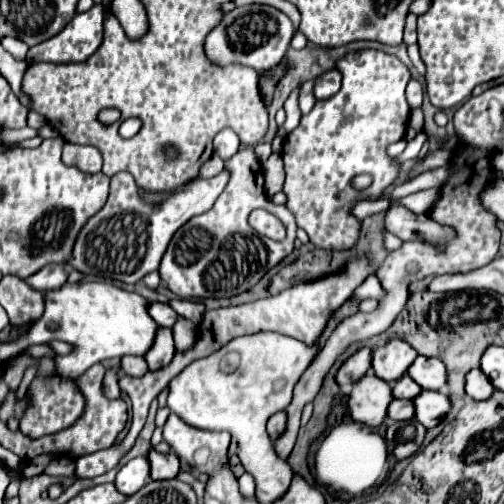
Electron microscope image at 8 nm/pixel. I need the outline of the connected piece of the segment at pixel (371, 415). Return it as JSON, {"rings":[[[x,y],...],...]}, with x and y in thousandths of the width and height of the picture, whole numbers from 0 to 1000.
{"rings":[[[734,734],[714,754],[702,758],[698,778],[690,786],[690,813],[702,837],[726,841],[734,849],[754,845],[766,829],[766,810],[774,794],[774,762],[750,754],[750,746]]]}

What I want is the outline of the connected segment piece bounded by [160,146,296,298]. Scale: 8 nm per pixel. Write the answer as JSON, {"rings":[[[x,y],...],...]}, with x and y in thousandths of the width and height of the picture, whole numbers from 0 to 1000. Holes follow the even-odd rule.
{"rings":[[[476,294],[460,313],[444,321],[444,337],[456,341],[456,357],[429,405],[369,440],[337,476],[337,488],[317,524],[321,560],[357,591],[452,591],[500,571],[536,532],[583,496],[587,437],[567,409],[548,409],[528,393],[524,349],[504,294]],[[524,413],[552,429],[571,452],[571,468],[556,480],[512,468],[492,444],[500,417]]]}

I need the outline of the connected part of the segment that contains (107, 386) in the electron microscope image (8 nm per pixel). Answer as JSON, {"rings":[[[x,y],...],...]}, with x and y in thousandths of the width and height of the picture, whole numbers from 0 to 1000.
{"rings":[[[214,730],[206,746],[206,782],[214,790],[238,790],[238,766],[234,766],[234,730]]]}

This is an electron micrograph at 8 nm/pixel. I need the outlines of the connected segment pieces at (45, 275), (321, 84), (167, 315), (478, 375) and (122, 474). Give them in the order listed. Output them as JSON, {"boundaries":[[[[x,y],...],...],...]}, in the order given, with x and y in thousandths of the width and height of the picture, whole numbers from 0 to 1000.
{"boundaries":[[[[95,524],[79,540],[71,540],[67,548],[52,552],[52,560],[63,571],[79,575],[79,579],[119,571],[131,556],[135,556],[135,532],[131,532],[131,524]]],[[[651,139],[651,143],[635,147],[623,167],[623,190],[631,198],[663,190],[675,179],[675,163],[679,163],[679,151],[671,139]]],[[[298,599],[294,623],[313,647],[329,647],[329,651],[341,651],[353,631],[353,623],[333,603],[321,603],[321,599]]],[[[937,730],[925,742],[925,782],[940,794],[960,794],[980,778],[980,766],[972,762],[968,746],[960,746],[960,738],[952,730]]],[[[290,905],[266,909],[254,921],[246,921],[238,929],[238,937],[230,940],[230,972],[246,984],[262,984],[266,976],[274,976],[290,956],[298,952],[298,921],[290,913]]]]}

